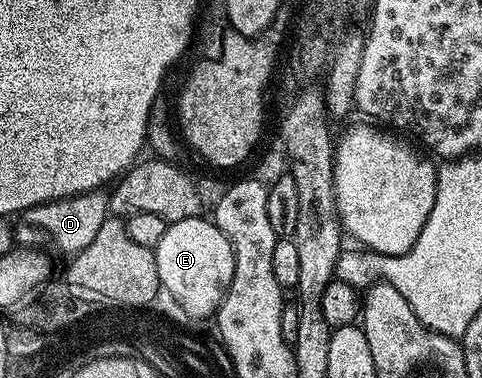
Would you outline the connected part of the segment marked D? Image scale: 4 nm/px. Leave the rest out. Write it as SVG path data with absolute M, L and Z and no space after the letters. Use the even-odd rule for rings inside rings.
M104 191L79 193L77 197L63 197L57 201L47 201L44 205L35 205L19 214L18 221L24 228L24 234L19 234L18 241L24 247L49 247L53 245L67 255L75 255L94 239L98 227L110 215L109 194Z

